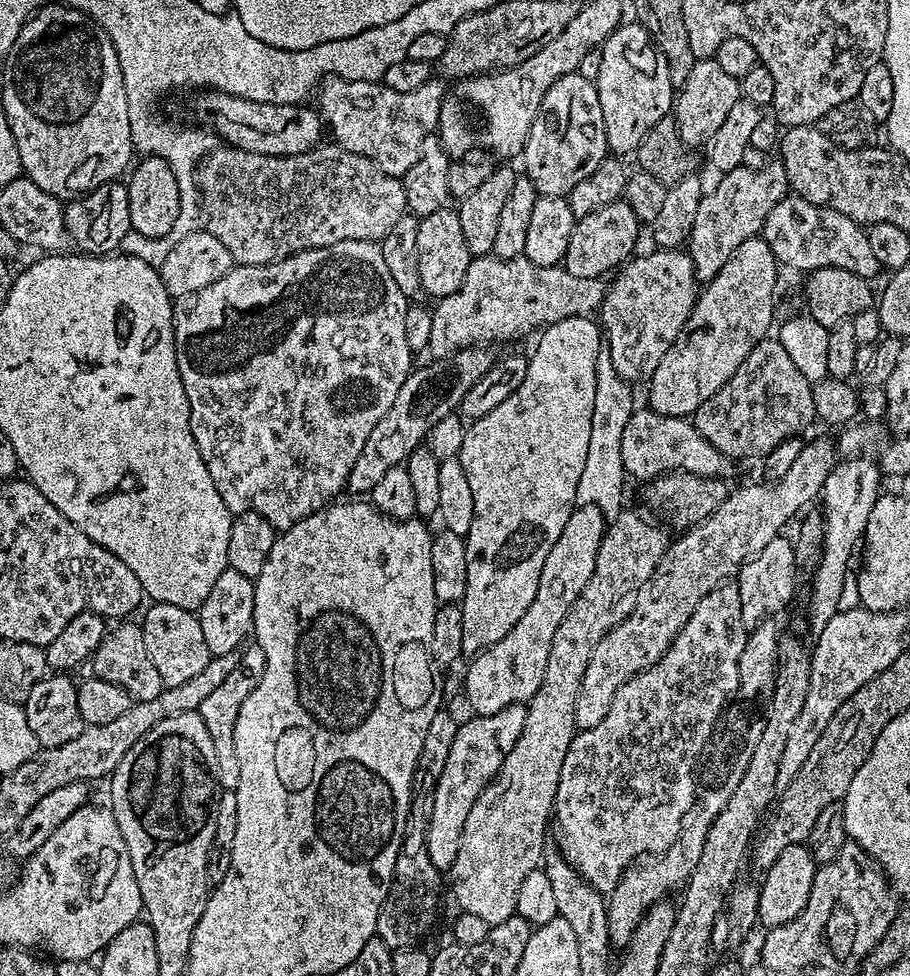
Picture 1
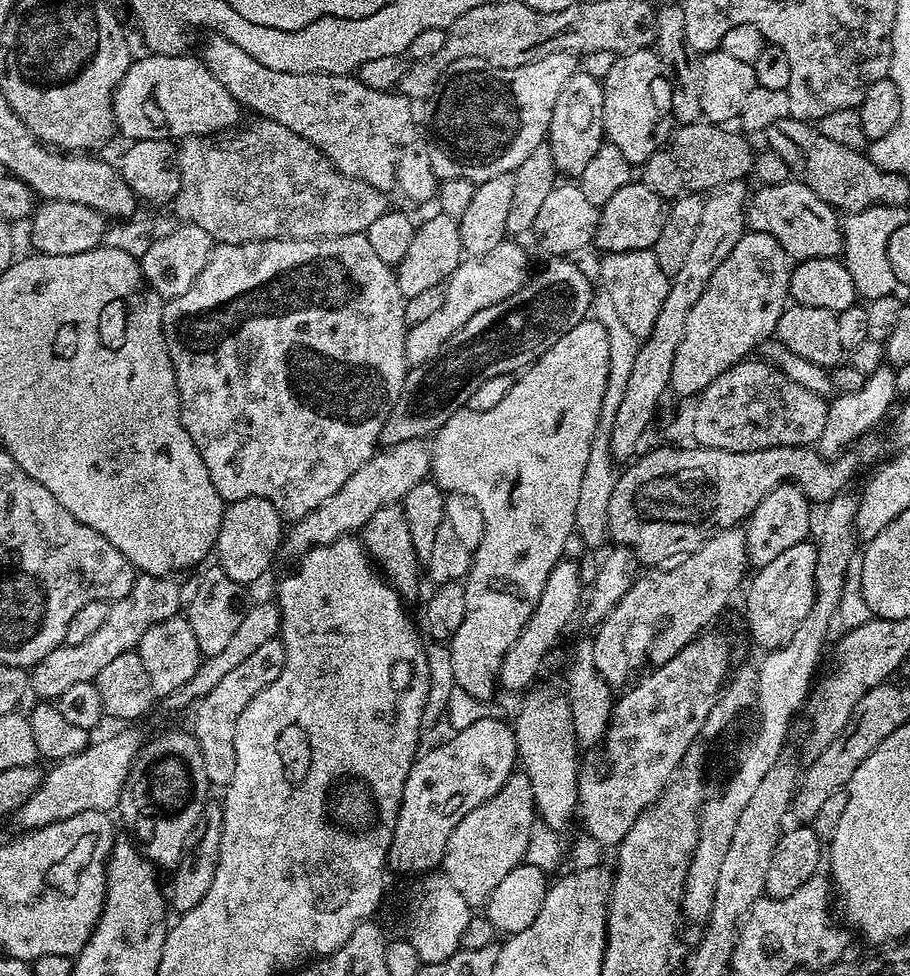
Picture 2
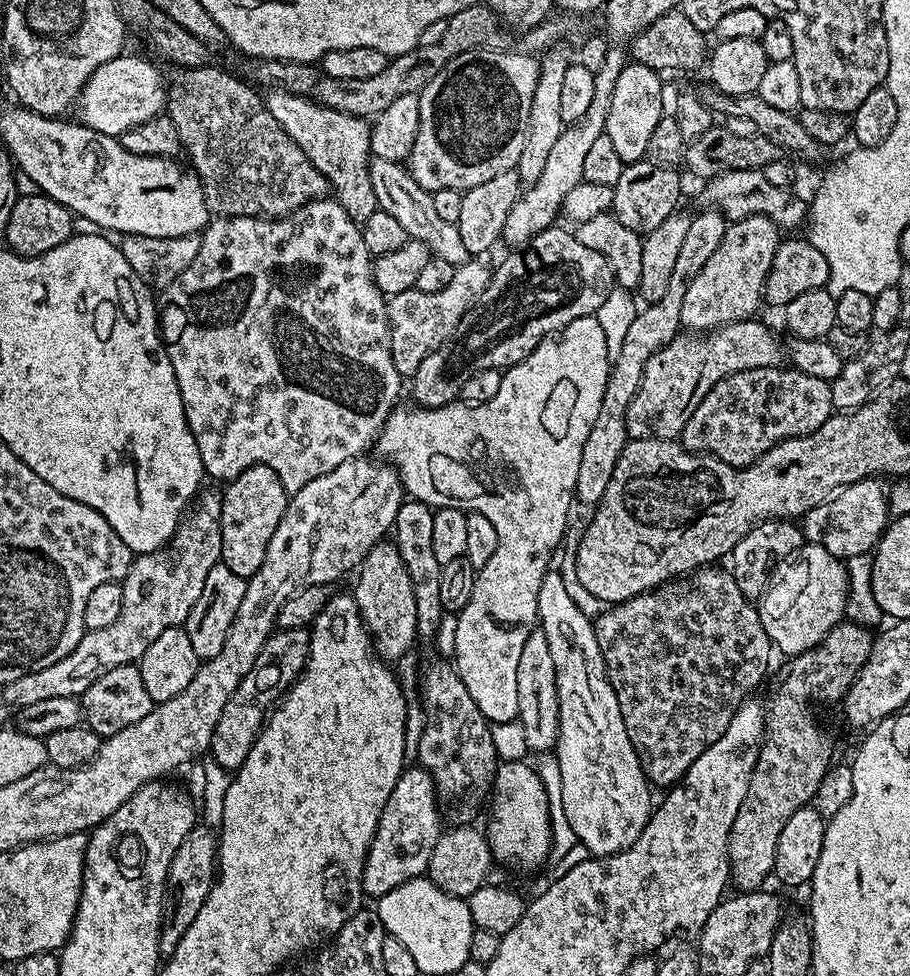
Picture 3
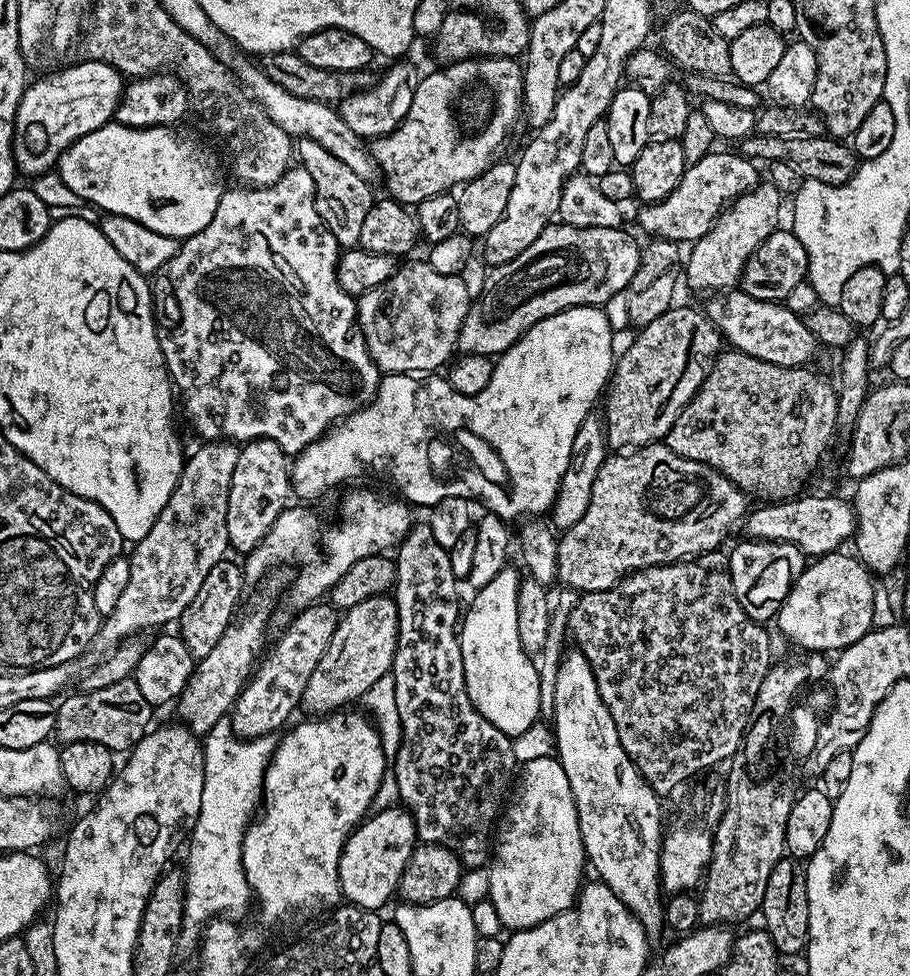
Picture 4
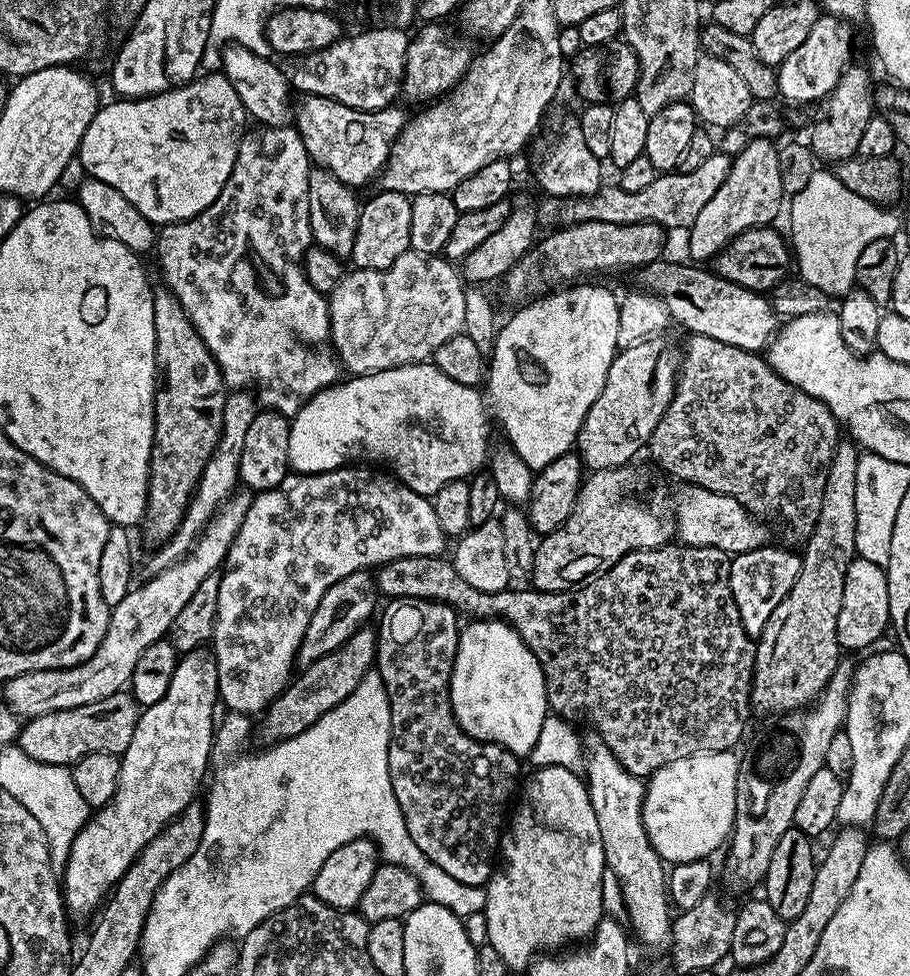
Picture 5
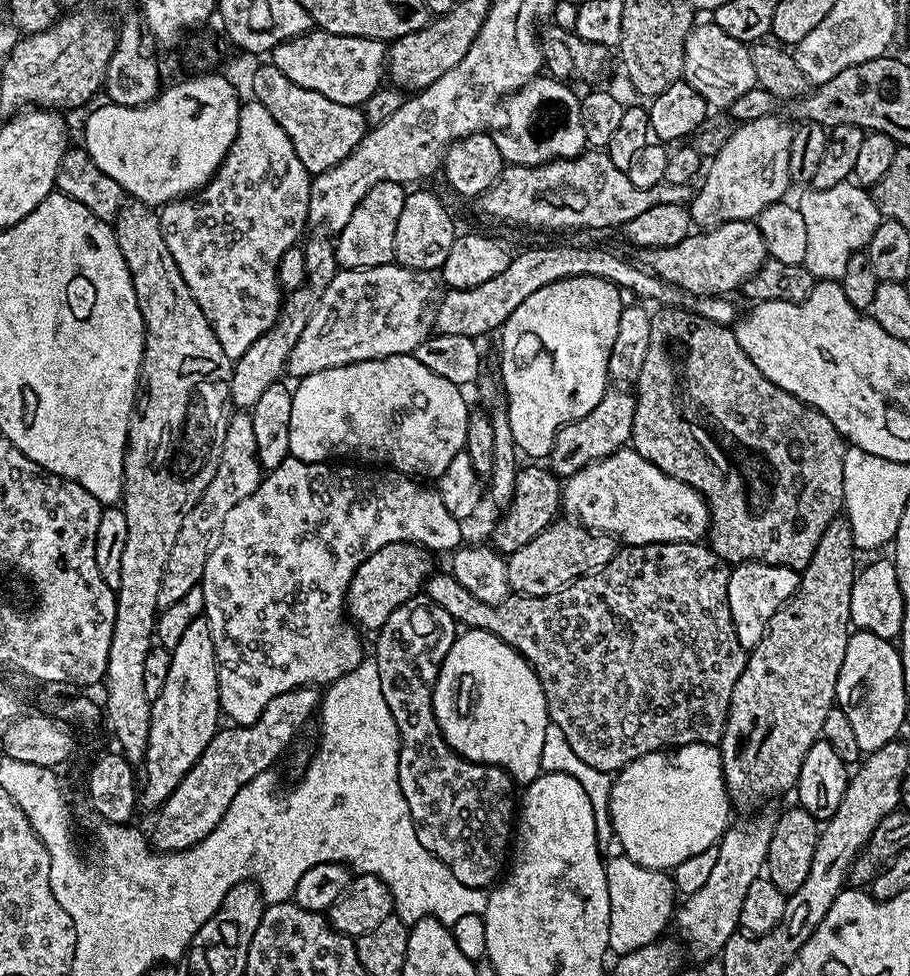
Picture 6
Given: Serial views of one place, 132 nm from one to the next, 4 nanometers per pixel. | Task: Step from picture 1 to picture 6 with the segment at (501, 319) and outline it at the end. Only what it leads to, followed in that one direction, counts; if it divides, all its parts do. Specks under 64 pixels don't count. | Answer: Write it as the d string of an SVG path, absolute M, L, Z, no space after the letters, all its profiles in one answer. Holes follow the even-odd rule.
M395 262L373 268L345 268L337 271L318 302L318 310L314 310L310 322L306 322L306 330L302 330L294 350L288 356L287 375L293 378L313 376L318 374L318 370L330 370L334 366L415 353L417 346L430 335L428 303L432 295L433 300L437 295L436 284L432 279L434 276L431 272L404 268Z

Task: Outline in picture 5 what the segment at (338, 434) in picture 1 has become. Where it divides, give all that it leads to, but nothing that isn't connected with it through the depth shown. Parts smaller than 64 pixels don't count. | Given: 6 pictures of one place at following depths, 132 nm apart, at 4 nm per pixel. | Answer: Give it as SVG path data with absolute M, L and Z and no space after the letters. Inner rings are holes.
M256 126L256 129L245 131L244 135L240 137L240 149L236 155L236 161L234 162L234 170L230 174L230 178L226 182L226 186L222 186L222 194L218 194L218 198L214 198L214 202L206 210L202 210L202 214L198 214L194 218L189 220L183 220L177 224L165 224L159 229L158 239L154 245L155 255L160 255L160 268L164 271L164 280L166 283L167 291L173 292L178 298L178 302L182 306L182 310L186 310L186 314L190 318L192 325L198 330L198 334L202 338L202 342L210 350L210 354L216 360L217 366L220 368L220 373L224 379L225 385L232 390L257 390L258 400L265 409L271 410L273 412L280 412L283 416L292 418L295 417L296 411L306 403L314 394L321 392L323 388L328 388L332 384L337 383L342 376L342 365L340 362L340 357L336 355L335 348L332 347L332 331L330 330L330 314L328 313L328 296L325 293L319 292L310 286L310 282L306 278L304 273L304 255L308 253L309 248L313 247L314 241L312 239L312 231L310 230L310 210L308 209L308 173L310 171L310 161L308 159L308 151L306 146L302 142L300 133L296 131L295 127L287 126L282 128L271 128L265 126Z

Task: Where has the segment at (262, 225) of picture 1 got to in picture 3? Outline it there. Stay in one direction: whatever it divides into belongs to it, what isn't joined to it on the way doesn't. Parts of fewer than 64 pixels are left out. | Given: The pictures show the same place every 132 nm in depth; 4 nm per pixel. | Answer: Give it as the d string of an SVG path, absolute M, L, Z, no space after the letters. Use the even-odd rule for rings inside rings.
M216 67L177 71L176 81L173 84L171 81L170 91L166 96L166 114L178 130L183 155L192 159L190 168L200 179L209 213L220 218L279 218L297 212L311 200L327 197L330 192L328 180L308 161L306 154L302 154L290 134L286 134L286 130L282 130L278 122L274 122L274 114L270 114L265 97L251 83L248 85Z

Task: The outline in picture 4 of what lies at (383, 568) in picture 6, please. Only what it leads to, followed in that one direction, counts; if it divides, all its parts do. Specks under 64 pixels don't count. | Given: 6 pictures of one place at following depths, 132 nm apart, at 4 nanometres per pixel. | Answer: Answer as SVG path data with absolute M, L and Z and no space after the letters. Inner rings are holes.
M327 602L310 604L299 609L295 615L296 617L285 626L284 633L273 644L271 641L270 647L263 653L248 683L240 691L236 705L232 707L230 713L232 730L245 740L269 736L277 731L275 728L283 729L293 719L291 716L300 708L300 699L306 690L306 682L310 674L314 674L314 666L318 666L318 658L322 658L330 638L334 638L338 612L331 604Z

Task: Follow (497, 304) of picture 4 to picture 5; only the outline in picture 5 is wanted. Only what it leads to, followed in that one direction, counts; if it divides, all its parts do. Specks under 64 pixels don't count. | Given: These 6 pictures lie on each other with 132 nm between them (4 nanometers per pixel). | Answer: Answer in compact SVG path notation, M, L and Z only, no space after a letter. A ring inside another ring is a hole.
M591 220L585 224L569 224L557 229L544 241L541 239L529 248L528 253L503 276L506 303L523 306L545 295L553 286L568 286L581 278L596 278L599 272L616 272L619 268L639 270L665 255L664 243L669 236L661 224L654 222L611 224Z

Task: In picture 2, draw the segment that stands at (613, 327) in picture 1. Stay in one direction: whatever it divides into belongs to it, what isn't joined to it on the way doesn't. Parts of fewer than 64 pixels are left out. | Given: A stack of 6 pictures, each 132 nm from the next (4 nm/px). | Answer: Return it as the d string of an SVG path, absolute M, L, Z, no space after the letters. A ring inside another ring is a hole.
M650 248L630 250L629 252L608 252L600 260L599 287L610 294L610 302L614 302L614 310L618 318L622 318L630 334L638 338L648 336L658 316L662 302L668 293L669 276L658 266L655 251Z

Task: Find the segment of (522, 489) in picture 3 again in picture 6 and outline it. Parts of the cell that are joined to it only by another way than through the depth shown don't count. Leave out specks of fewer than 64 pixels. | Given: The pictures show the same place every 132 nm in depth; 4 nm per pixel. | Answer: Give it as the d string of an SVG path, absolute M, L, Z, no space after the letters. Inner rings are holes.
M575 276L574 278L566 278L554 282L550 286L542 286L542 290L534 290L534 294L530 294L530 298L526 298L526 302L522 302L522 306L518 306L518 310L514 310L514 314L510 314L510 318L506 323L500 336L500 376L498 375L499 383L502 385L502 392L506 395L506 403L508 406L510 418L510 430L512 437L516 443L517 449L521 453L524 452L528 456L533 456L533 461L543 461L554 446L554 438L558 434L560 428L564 428L570 422L574 422L578 418L582 418L586 414L590 414L590 410L594 410L594 406L598 406L598 402L604 393L610 387L610 377L608 374L608 363L610 362L610 346L614 346L614 338L618 335L618 318L622 307L621 289L615 284L606 282L602 278L594 278L593 276ZM415 354L374 358L318 370L313 376L299 377L297 384L300 385L292 388L290 406L291 459L318 464L329 458L347 457L344 456L347 452L353 452L364 462L387 462L405 476L425 478L433 472L433 477L438 478L446 466L450 466L454 454L464 451L470 404L460 393L463 392L461 385L434 374L434 370L426 370ZM484 628L461 631L440 667L432 705L434 718L446 742L458 755L476 764L493 764L504 768L520 786L527 786L542 775L542 742L546 742L546 726L550 722L544 691L528 661L506 642L502 642L502 638Z

